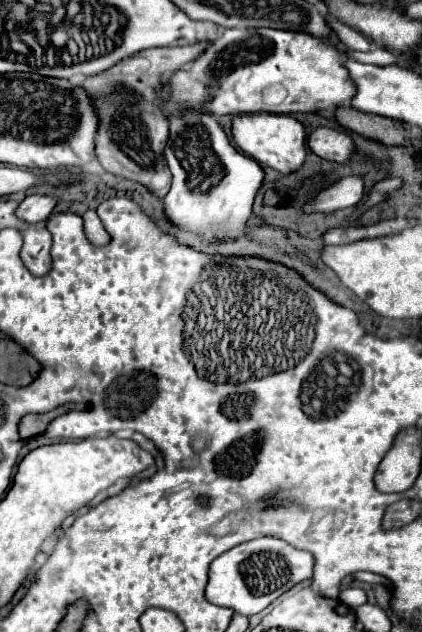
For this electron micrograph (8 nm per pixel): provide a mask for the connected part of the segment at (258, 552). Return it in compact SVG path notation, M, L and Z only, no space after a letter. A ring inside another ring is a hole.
M265 536L243 542L221 554L217 560L213 560L205 594L207 600L217 606L227 606L239 614L253 616L265 610L291 586L299 584L301 580L309 580L311 574L313 574L313 556L309 552L297 550L279 538Z

